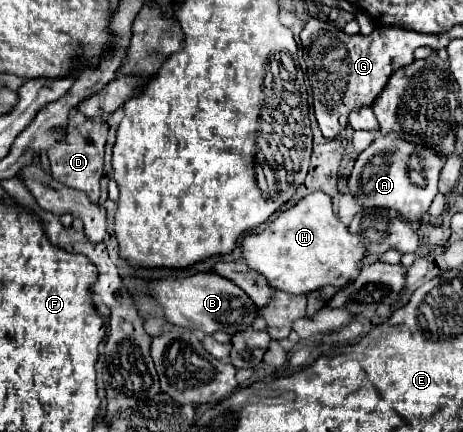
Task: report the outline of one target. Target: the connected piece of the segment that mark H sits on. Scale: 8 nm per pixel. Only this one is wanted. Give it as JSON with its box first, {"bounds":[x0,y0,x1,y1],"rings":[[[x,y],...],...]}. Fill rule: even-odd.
{"bounds":[242,191,366,295],"rings":[[[314,191],[288,211],[278,211],[266,223],[264,231],[246,235],[242,253],[246,265],[262,273],[272,289],[308,295],[326,285],[344,289],[354,283],[362,269],[362,259],[366,257],[366,245],[362,237],[352,235],[346,225],[338,221],[330,197],[322,191]]]}

